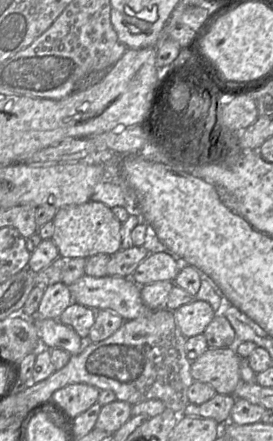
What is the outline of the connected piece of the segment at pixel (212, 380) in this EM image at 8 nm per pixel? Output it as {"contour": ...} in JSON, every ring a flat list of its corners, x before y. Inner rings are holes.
{"contour":[[234,347,208,348,191,362,194,381,213,387,217,394,233,395,240,384,240,357]]}

